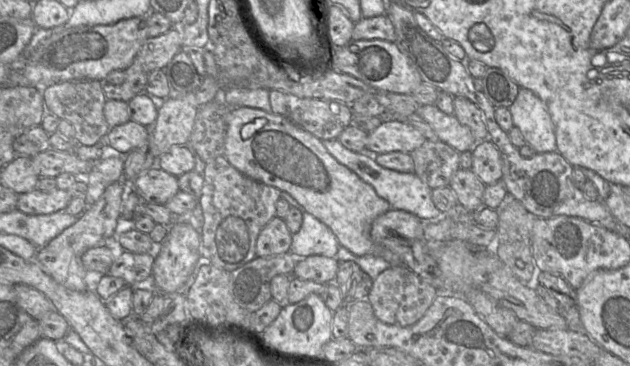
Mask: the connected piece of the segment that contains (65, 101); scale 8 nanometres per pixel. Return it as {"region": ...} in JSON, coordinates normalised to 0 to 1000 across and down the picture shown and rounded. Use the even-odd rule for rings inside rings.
{"region":[[[121,216],[84,230],[67,243],[75,306],[94,325],[106,328],[119,352],[122,393],[152,396],[159,377],[168,369],[175,344],[165,314],[165,287],[170,276],[163,246],[163,224],[151,216]]]}

